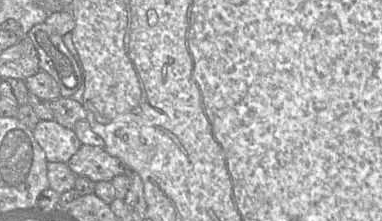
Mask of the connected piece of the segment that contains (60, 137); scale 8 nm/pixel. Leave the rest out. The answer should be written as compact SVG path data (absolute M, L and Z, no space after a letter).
M40 120L32 132L51 163L67 163L82 145L72 129L55 120Z

